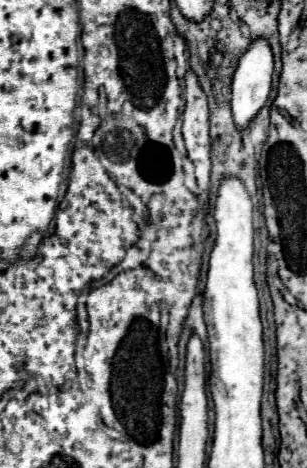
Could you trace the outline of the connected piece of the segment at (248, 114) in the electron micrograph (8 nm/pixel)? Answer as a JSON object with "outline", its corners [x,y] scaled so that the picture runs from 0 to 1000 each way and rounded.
{"outline":[[[831,83],[811,105],[792,113],[772,152],[759,160],[759,212],[752,212],[752,229],[759,229],[759,254],[765,254],[765,271],[779,280],[798,280],[811,271],[811,263],[831,254],[831,246],[863,229],[876,199],[883,199],[883,169],[889,169],[889,113],[870,88],[857,83]]]}

